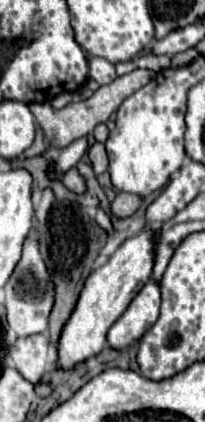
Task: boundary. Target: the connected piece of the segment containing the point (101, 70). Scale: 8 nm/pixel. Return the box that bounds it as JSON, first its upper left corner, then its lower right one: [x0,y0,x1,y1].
[90,58,116,86]

